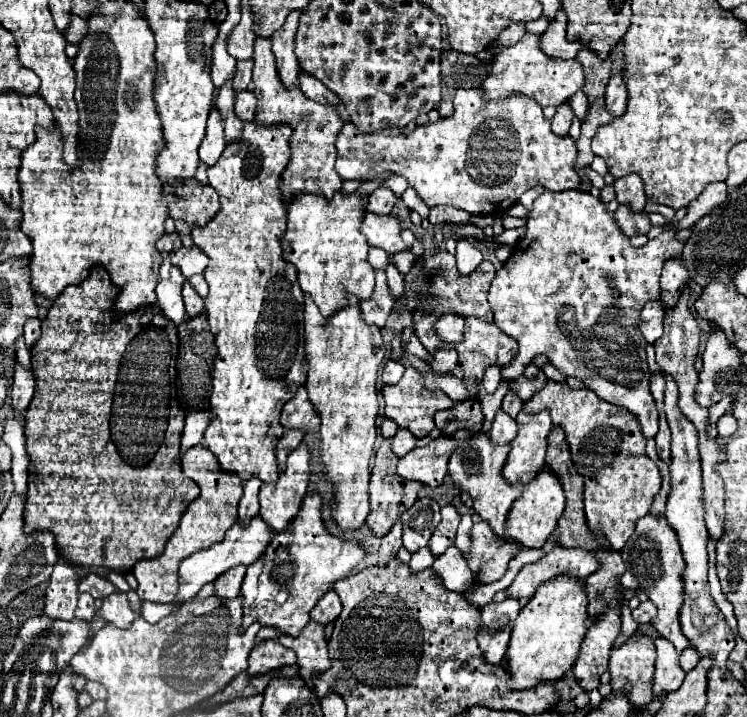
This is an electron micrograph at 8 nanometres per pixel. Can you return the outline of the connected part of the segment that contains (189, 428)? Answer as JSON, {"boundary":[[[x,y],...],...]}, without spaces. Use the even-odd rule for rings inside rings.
{"boundary":[[[189,411],[185,417],[185,429],[181,433],[181,453],[189,451],[191,447],[197,447],[203,439],[203,433],[209,423],[209,411]]]}

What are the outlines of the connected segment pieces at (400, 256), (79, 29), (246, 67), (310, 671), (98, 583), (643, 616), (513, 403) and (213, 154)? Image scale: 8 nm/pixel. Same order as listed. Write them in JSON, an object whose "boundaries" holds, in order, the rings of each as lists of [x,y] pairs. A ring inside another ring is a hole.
{"boundaries":[[[[405,251],[405,253],[397,253],[397,255],[391,255],[389,261],[399,269],[401,275],[407,275],[409,269],[413,267],[413,263],[417,261],[417,257],[411,253],[411,251]]],[[[71,15],[71,25],[67,29],[65,39],[69,43],[73,43],[73,45],[79,45],[85,35],[87,35],[87,21],[81,19],[81,17],[77,17],[77,15]]],[[[237,63],[237,73],[235,73],[235,79],[233,79],[233,93],[235,95],[249,87],[251,69],[253,69],[253,63]]],[[[309,621],[307,627],[301,631],[301,635],[297,635],[297,637],[281,635],[277,641],[283,647],[289,647],[295,651],[299,675],[307,683],[307,687],[313,689],[313,677],[331,667],[323,627],[319,627],[319,623]]],[[[89,573],[87,577],[83,577],[81,581],[79,581],[79,591],[81,593],[89,593],[89,595],[93,595],[95,599],[105,599],[105,597],[109,597],[111,593],[115,593],[115,585],[111,583],[111,581],[107,581],[107,579],[103,579],[103,577],[99,577],[99,575],[93,575],[93,573]]],[[[643,601],[637,609],[631,611],[633,613],[633,619],[637,623],[649,623],[653,617],[655,617],[655,605],[651,601]]],[[[509,391],[507,395],[505,395],[505,399],[503,399],[503,411],[509,415],[509,417],[517,417],[518,413],[522,410],[523,401],[517,397],[517,395],[513,395],[513,391]]],[[[213,109],[209,119],[207,119],[207,131],[205,131],[205,137],[201,141],[201,147],[199,147],[199,159],[205,163],[205,165],[215,165],[221,157],[225,149],[225,143],[223,143],[223,121],[219,119],[219,111]]]]}

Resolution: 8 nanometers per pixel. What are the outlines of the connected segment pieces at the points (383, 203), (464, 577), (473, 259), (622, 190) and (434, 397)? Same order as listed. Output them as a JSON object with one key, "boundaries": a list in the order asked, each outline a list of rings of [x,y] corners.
{"boundaries":[[[[379,187],[373,191],[373,195],[367,201],[367,213],[375,213],[375,215],[389,215],[393,205],[395,205],[397,197],[393,195],[393,191]]],[[[445,551],[431,565],[447,591],[465,593],[473,585],[473,575],[467,571],[467,563],[459,551]]],[[[459,239],[457,241],[457,253],[455,253],[455,259],[457,259],[457,267],[463,275],[475,271],[475,267],[483,261],[483,255],[479,249],[475,249],[469,241],[465,239]]],[[[627,175],[623,179],[617,179],[613,187],[619,205],[629,205],[629,209],[635,213],[643,211],[645,195],[643,195],[643,181],[639,179],[639,175]]],[[[413,367],[405,369],[405,375],[401,377],[399,383],[383,385],[381,393],[383,393],[383,399],[385,399],[383,415],[387,419],[393,419],[399,429],[409,429],[417,439],[427,437],[435,429],[435,421],[433,421],[435,411],[451,409],[451,405],[453,405],[453,401],[441,389],[427,387],[425,381],[423,381],[423,375]]]]}

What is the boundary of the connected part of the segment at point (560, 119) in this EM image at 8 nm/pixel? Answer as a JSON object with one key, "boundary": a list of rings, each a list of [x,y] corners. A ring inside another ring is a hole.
{"boundary":[[[561,103],[561,105],[557,107],[557,113],[555,113],[555,117],[551,119],[553,133],[555,133],[555,135],[559,135],[559,137],[565,137],[565,135],[569,135],[569,127],[571,127],[571,121],[573,121],[573,117],[575,117],[575,113],[569,109],[569,105],[567,105],[567,103]]]}

